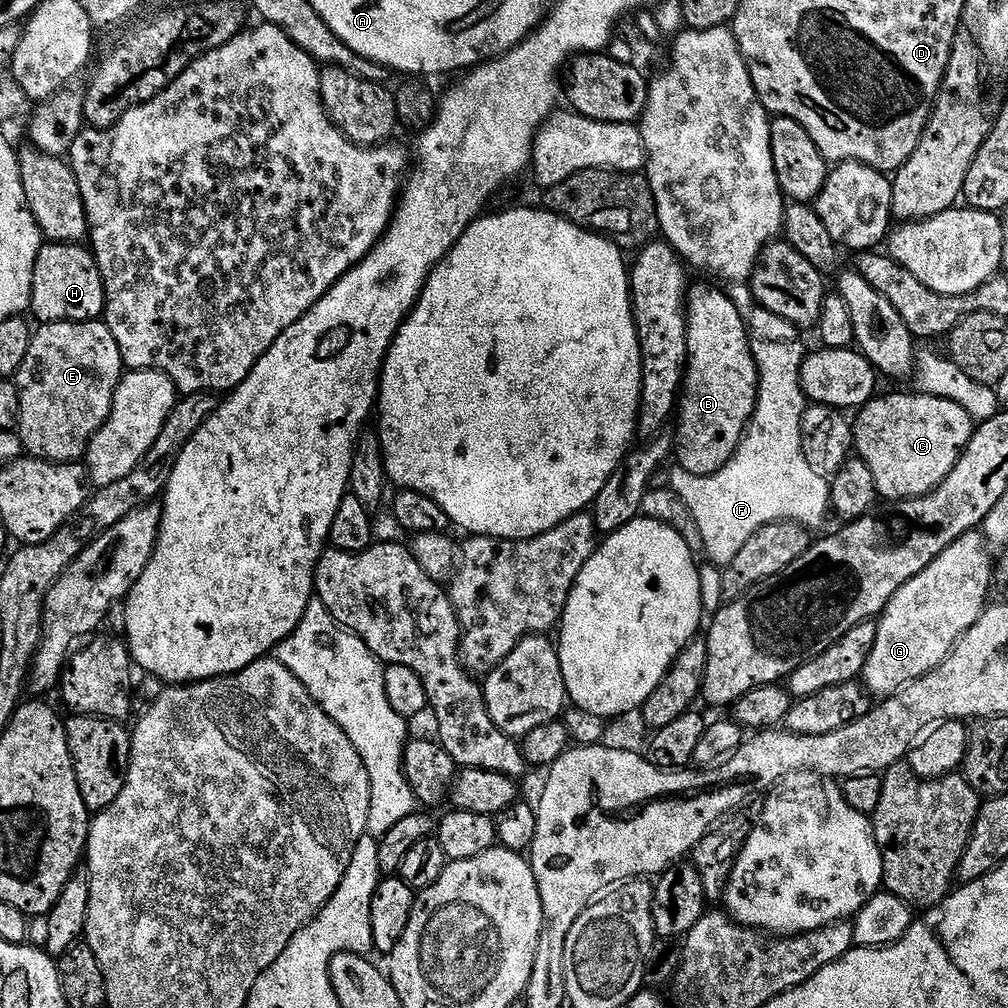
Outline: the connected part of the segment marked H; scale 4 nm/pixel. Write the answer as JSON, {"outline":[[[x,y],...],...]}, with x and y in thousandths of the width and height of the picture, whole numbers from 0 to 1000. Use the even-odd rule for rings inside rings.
{"outline":[[[48,240],[40,247],[34,264],[30,310],[40,316],[41,322],[57,321],[63,317],[99,317],[103,313],[103,277],[99,275],[98,266],[91,264],[92,251],[86,245],[78,246],[77,243],[75,240]]]}

